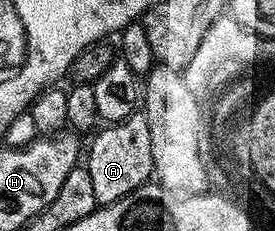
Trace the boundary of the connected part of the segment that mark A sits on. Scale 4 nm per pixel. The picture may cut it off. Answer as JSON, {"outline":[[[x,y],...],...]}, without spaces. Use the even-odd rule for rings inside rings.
{"outline":[[[144,111],[132,112],[123,122],[105,124],[102,132],[87,144],[83,166],[91,174],[98,205],[119,202],[139,186],[150,183],[154,175],[151,158],[151,126],[147,126]]]}

